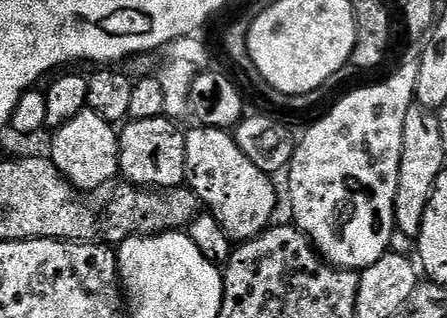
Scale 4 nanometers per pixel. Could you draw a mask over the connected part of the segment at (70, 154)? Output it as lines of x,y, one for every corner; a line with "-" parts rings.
86,107
79,115
75,115
75,119
58,127
52,136
51,160
74,189
97,191
108,186
118,176
121,167
121,138
111,122
95,115
95,111

